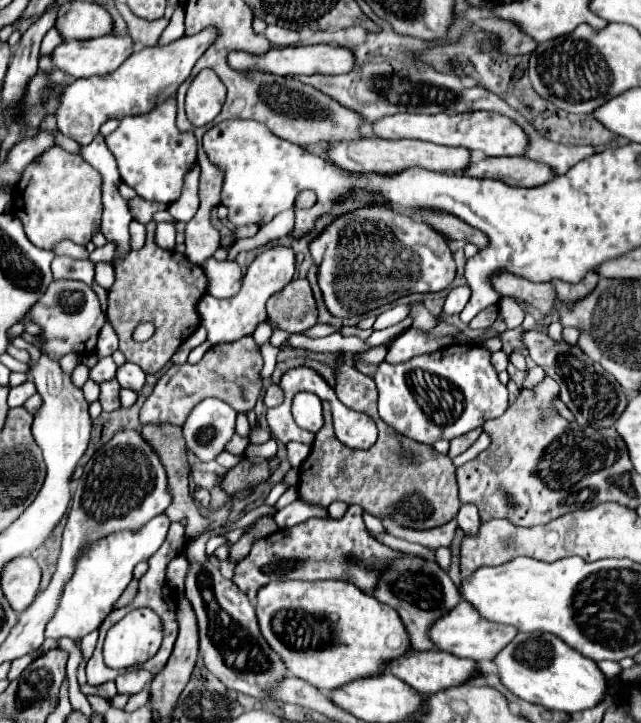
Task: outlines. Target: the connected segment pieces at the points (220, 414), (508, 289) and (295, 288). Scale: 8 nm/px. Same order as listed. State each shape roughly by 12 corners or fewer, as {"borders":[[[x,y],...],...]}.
{"borders":[[[203,400],[183,424],[187,450],[215,460],[235,434],[237,412]],[[497,272],[491,286],[501,296],[529,302],[547,314],[555,290],[511,272]],[[307,280],[267,302],[269,324],[303,332],[317,322]]]}

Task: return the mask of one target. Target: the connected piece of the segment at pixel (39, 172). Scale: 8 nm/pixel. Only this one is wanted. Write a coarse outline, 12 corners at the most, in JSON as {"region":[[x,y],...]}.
{"region":[[53,146],[25,168],[13,216],[37,248],[85,246],[101,174]]}

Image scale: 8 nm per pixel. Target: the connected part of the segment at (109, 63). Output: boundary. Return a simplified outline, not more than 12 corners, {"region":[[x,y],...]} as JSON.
{"region":[[131,36],[65,40],[51,52],[73,78],[113,72],[133,52]]}

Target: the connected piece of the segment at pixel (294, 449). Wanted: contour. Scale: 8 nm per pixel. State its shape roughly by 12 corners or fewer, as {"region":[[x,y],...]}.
{"region":[[287,444],[287,456],[295,470],[309,456],[311,446]]}

